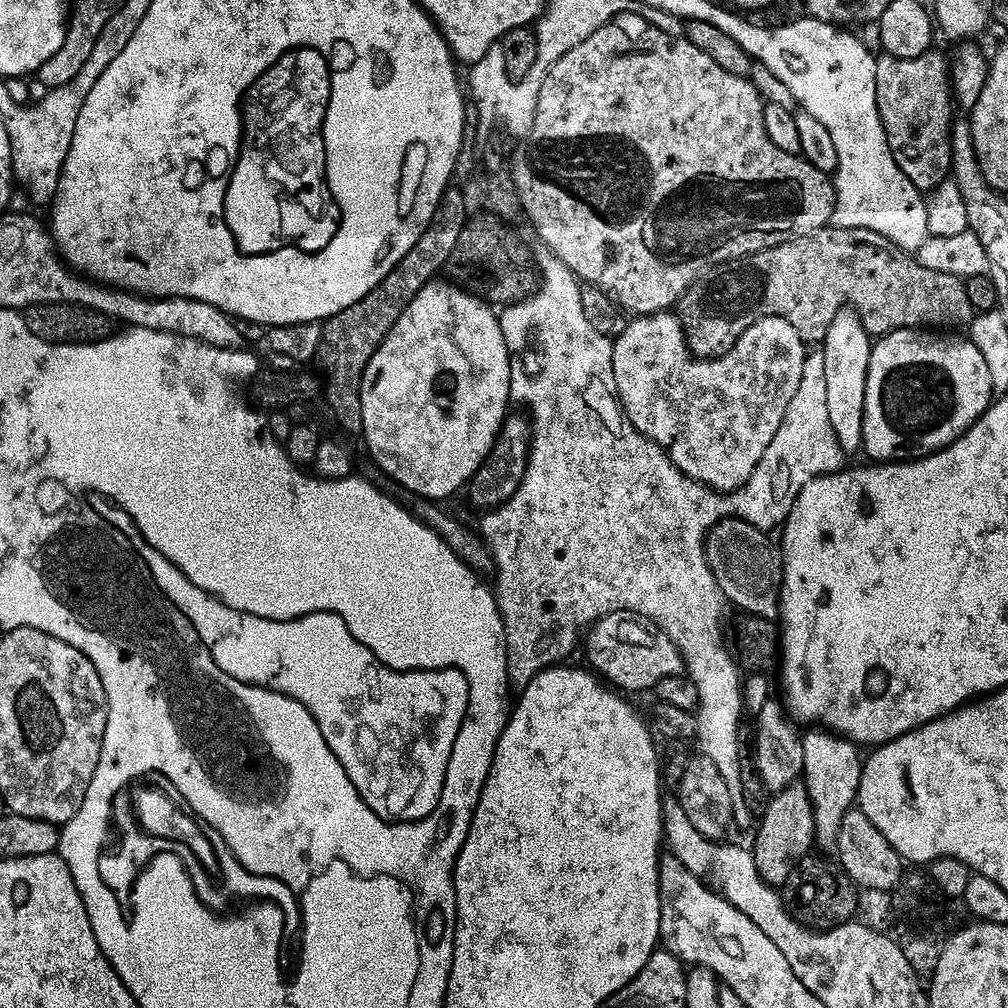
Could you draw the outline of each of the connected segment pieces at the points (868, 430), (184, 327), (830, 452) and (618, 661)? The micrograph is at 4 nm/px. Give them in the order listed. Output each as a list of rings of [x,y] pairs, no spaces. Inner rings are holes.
[[[903,328],[875,341],[866,382],[864,443],[876,462],[904,462],[949,448],[994,403],[990,369],[968,338],[939,340],[928,330]],[[884,431],[884,445],[876,432]]]
[[[121,292],[118,296],[104,296],[104,300],[100,300],[100,296],[96,296],[96,304],[100,304],[100,308],[104,308],[100,316],[106,312],[116,312],[116,322],[121,325],[128,324],[124,326],[149,328],[155,332],[174,334],[222,350],[240,350],[245,347],[244,336],[240,333],[241,325],[227,313],[204,302],[186,298],[158,300]]]
[[[816,350],[812,356],[809,355],[804,362],[802,370],[802,386],[798,386],[798,394],[790,402],[790,406],[784,415],[782,426],[778,434],[774,434],[772,452],[780,448],[784,456],[792,456],[788,460],[788,468],[796,468],[795,489],[801,492],[808,485],[809,480],[814,480],[818,476],[833,476],[845,467],[846,455],[840,448],[837,438],[835,438],[834,427],[830,424],[829,411],[826,404],[826,381],[825,363],[822,351]]]
[[[615,612],[596,621],[587,629],[586,648],[587,644],[587,663],[591,671],[624,694],[648,692],[658,687],[663,680],[685,671],[684,658],[675,642],[655,624],[632,612]]]

